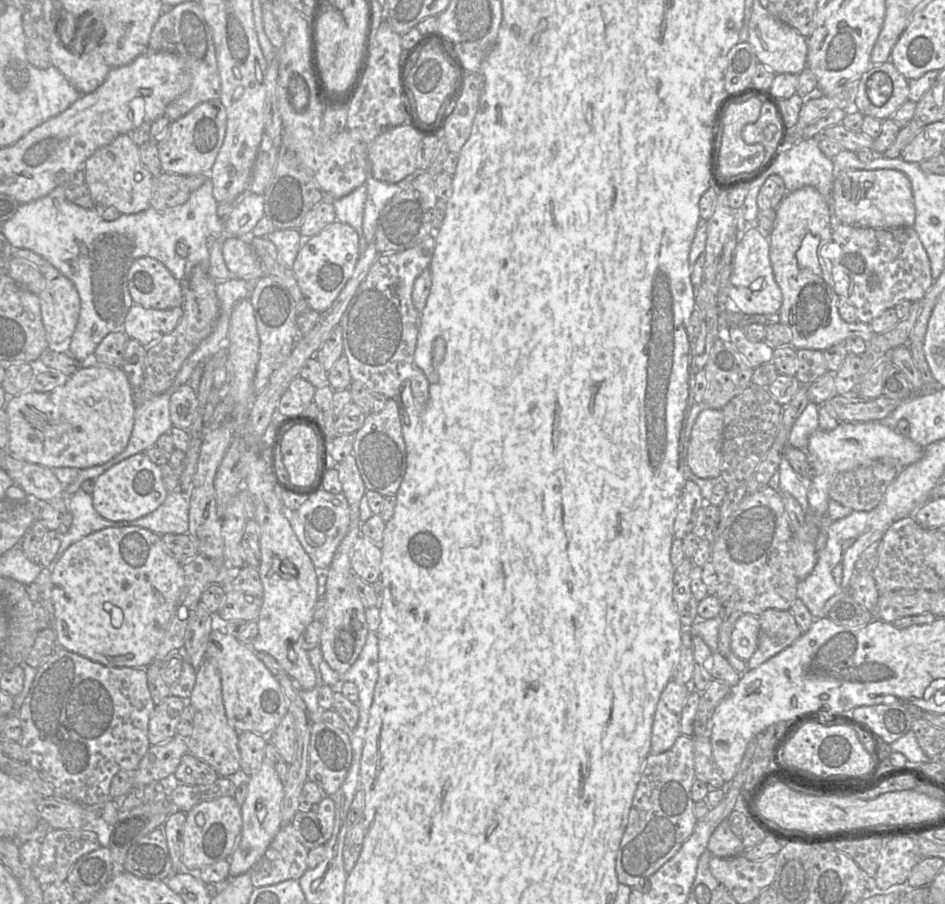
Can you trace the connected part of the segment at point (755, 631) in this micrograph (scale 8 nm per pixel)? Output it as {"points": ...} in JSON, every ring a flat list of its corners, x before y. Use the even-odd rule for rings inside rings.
{"points":[[745,613,735,622,731,634,731,651,737,657,748,661,758,647,760,635,759,616]]}

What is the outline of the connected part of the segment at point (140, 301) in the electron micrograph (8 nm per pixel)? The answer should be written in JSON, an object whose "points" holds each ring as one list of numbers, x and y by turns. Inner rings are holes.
{"points":[[137,258,128,270,128,289,134,304,165,310,182,306,184,284,159,260]]}

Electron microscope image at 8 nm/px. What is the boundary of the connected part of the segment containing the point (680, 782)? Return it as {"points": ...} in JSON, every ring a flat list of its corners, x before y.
{"points":[[681,734,668,751,649,754,616,854,619,883,637,886,669,861,691,836,698,821,691,794,695,779,694,736]]}

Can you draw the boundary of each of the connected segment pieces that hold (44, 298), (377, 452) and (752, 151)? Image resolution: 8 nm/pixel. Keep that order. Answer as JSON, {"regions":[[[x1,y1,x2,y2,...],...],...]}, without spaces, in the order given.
{"regions":[[[13,248,11,257,24,259,34,264,46,280,46,286,39,294,42,323,49,345,65,343,75,331,80,313,80,297,74,284,37,253,24,248]],[[388,398,379,413,366,415,363,426,355,433,352,454,366,490,376,491,383,496,397,493,405,475,407,461,399,406,394,398]],[[756,98,744,103,733,104,722,112,722,133,719,154,719,176,728,178,737,172,747,172,757,167,765,156,765,149,761,143,747,143,742,137,742,129,748,123,754,123,760,116,762,104]]]}

